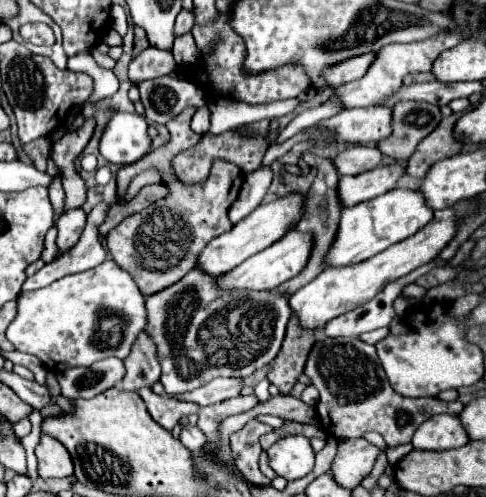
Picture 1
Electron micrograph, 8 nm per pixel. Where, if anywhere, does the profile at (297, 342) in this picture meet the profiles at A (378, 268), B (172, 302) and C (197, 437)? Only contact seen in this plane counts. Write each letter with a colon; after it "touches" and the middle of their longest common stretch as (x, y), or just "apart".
A: touches (300, 326)
B: touches (283, 339)
C: apart

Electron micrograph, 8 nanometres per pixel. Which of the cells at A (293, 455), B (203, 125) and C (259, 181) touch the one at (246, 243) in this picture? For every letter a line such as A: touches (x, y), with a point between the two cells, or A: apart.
A: apart
B: apart
C: touches (248, 214)

